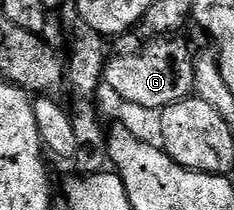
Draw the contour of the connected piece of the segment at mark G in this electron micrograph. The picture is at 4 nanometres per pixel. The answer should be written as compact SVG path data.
M134 34L116 37L109 61L105 64L104 83L137 108L160 110L180 100L190 99L196 82L195 53L181 38L149 38L140 40Z

